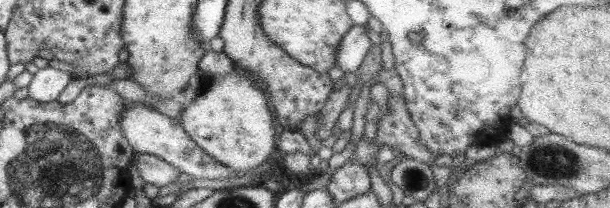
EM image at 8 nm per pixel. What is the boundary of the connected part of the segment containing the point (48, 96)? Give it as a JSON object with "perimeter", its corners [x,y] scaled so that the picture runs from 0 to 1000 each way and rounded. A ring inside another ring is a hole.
{"perimeter":[[[84,317],[66,327],[44,418],[48,466],[64,495],[92,486],[95,457],[105,438],[105,418],[121,380],[118,351],[111,351]]]}

